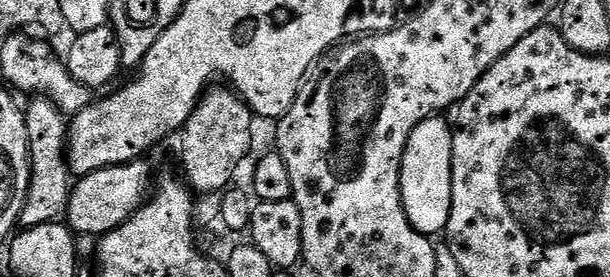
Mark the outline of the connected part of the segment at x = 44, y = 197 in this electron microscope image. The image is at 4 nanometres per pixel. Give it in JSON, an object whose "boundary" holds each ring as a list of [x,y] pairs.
{"boundary":[[[37,97],[29,102],[32,103],[26,106],[24,123],[28,137],[28,161],[32,163],[32,171],[26,204],[19,220],[19,225],[24,228],[63,219],[74,185],[74,175],[68,169],[66,157],[69,119],[47,98]]]}

